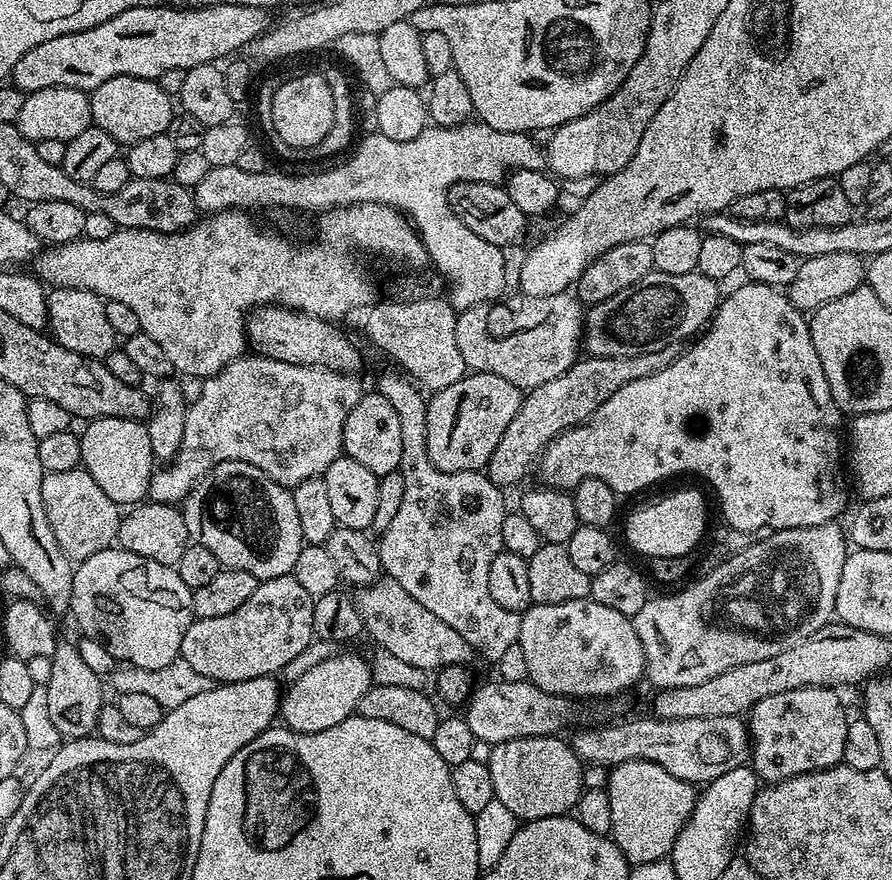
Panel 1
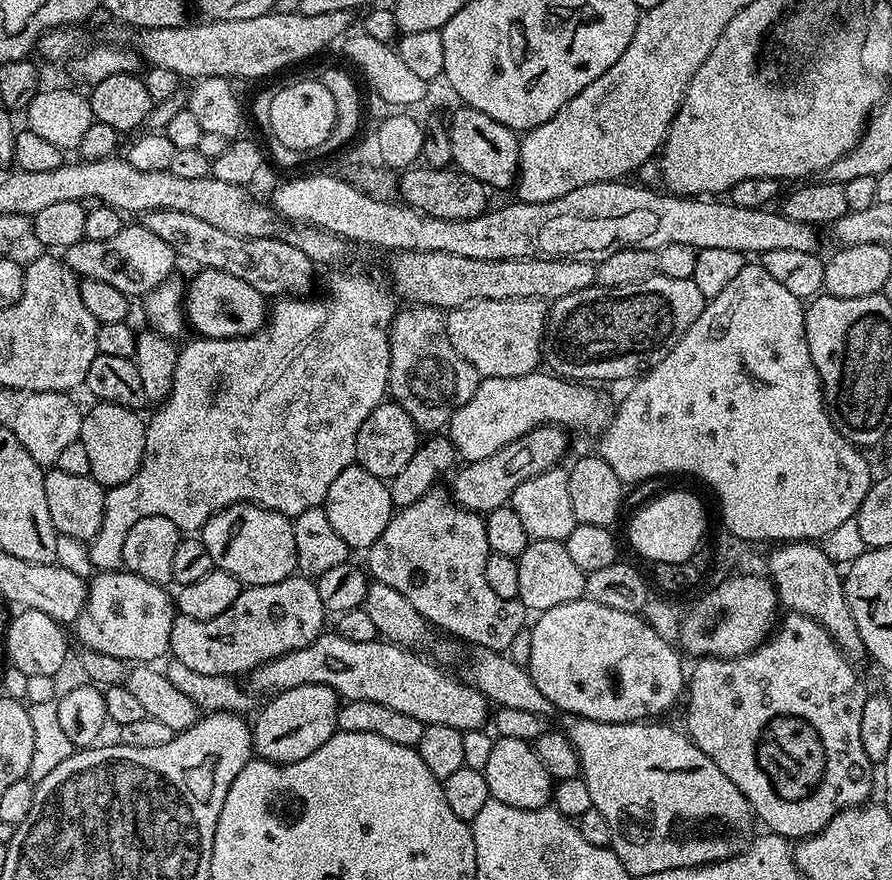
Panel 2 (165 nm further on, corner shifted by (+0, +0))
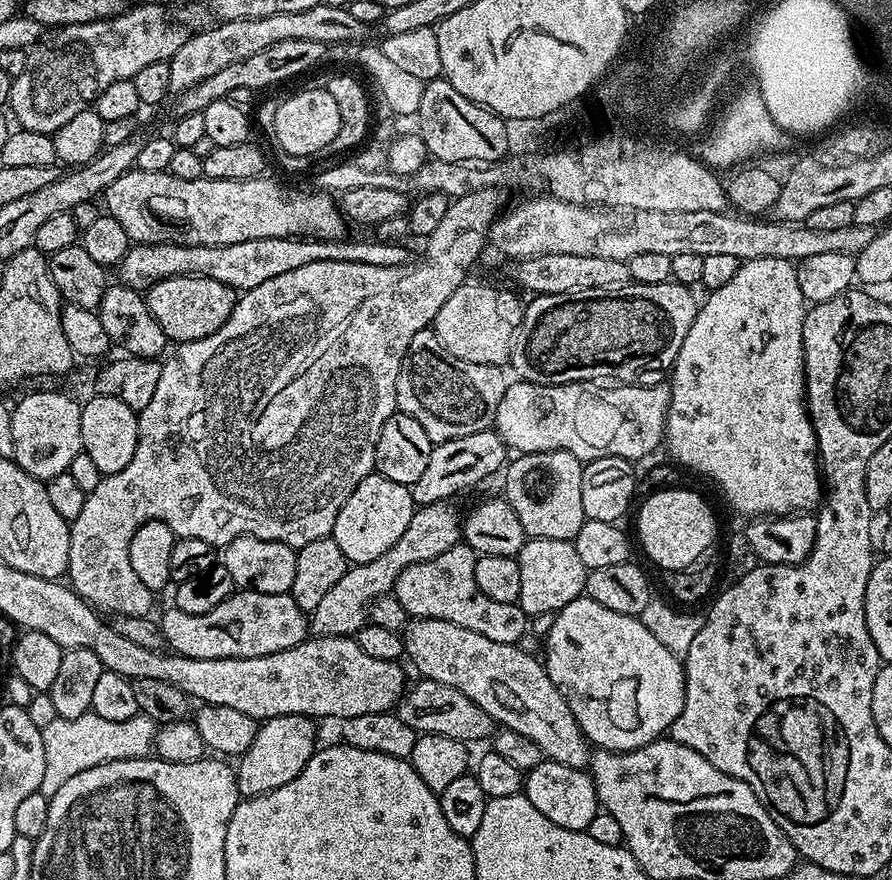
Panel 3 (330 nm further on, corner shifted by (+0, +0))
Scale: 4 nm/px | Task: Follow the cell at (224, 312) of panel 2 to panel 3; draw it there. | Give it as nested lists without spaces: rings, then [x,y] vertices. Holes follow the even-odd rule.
[[[175,276],[153,284],[147,289],[146,299],[150,314],[154,314],[154,322],[162,326],[173,345],[178,345],[206,338],[221,328],[234,310],[238,293],[222,282],[214,282],[214,278]]]

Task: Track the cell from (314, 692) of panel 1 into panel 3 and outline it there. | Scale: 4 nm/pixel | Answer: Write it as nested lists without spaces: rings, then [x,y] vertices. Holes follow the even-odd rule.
[[[275,716],[259,725],[257,734],[249,749],[239,757],[235,765],[236,789],[241,797],[257,796],[270,790],[278,790],[278,786],[286,786],[306,766],[306,762],[317,751],[317,721],[311,716]]]

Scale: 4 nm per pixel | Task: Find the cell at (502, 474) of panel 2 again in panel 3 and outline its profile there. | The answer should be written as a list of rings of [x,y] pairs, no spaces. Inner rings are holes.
[[[439,500],[433,504],[421,504],[410,518],[410,526],[402,533],[402,538],[390,546],[374,562],[353,564],[346,574],[334,582],[331,590],[322,597],[322,602],[310,614],[310,628],[318,636],[351,636],[364,627],[368,620],[368,608],[372,601],[380,596],[387,596],[398,582],[398,574],[406,566],[414,566],[418,562],[426,562],[430,558],[438,558],[438,554],[446,554],[450,546],[461,543],[462,512],[455,508],[455,503]]]

